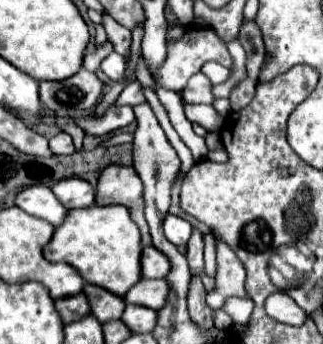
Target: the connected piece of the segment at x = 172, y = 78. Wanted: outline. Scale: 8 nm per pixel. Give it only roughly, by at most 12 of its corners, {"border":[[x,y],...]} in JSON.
{"border":[[187,25],[167,45],[153,77],[171,91],[183,89],[207,61],[231,67],[231,55],[213,29]]}

